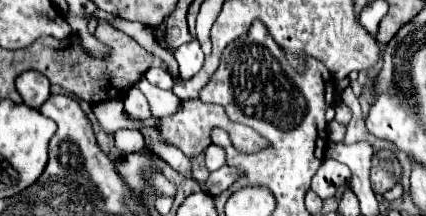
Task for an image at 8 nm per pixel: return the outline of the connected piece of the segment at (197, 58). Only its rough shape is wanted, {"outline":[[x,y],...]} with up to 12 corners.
{"outline":[[197,39],[173,51],[181,79],[191,79],[203,67]]}

